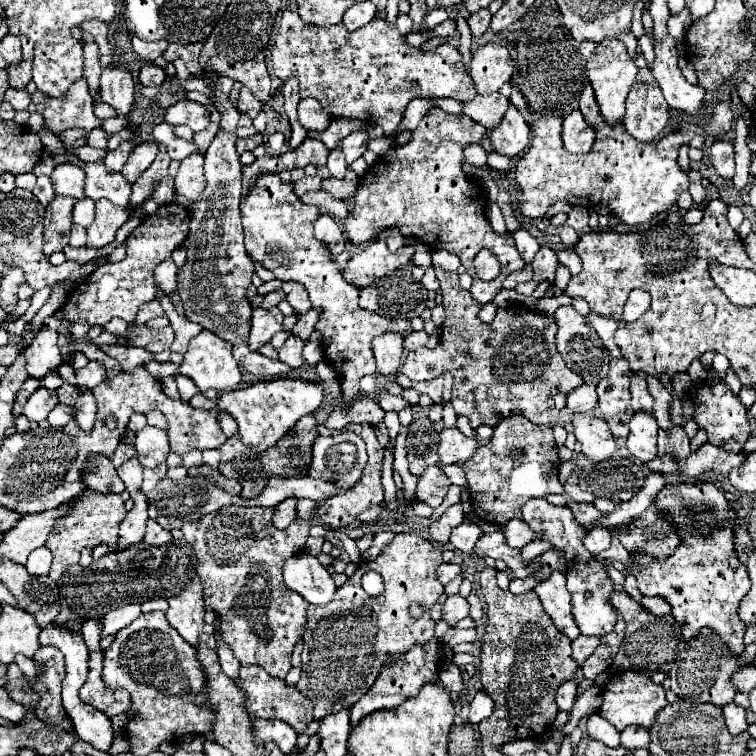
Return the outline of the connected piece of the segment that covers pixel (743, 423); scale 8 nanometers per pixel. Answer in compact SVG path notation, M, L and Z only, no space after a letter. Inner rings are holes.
M705 383L693 397L695 397L693 419L701 429L709 433L709 443L729 453L743 453L743 445L751 435L751 423L749 423L747 409L739 401L739 397L733 395L725 383Z

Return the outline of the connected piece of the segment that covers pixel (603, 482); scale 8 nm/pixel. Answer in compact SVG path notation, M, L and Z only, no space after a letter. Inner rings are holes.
M609 459L593 469L579 473L579 487L593 495L607 495L619 501L629 501L645 483L647 471L643 463L633 459Z

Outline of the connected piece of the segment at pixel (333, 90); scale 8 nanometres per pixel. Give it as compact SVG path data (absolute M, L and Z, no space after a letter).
M283 11L277 23L271 63L273 73L278 77L272 79L273 87L277 90L289 77L297 77L301 97L315 97L317 101L321 101L325 113L331 119L355 117L361 121L377 123L383 127L385 137L389 137L399 127L393 123L399 123L403 119L407 105L417 97L449 97L457 101L471 101L477 95L473 81L467 75L461 63L461 55L455 47L451 47L449 43L441 43L429 51L411 47L405 43L405 37L399 33L397 25L391 25L379 17L357 31L347 31L343 23L335 27L307 27L295 11Z

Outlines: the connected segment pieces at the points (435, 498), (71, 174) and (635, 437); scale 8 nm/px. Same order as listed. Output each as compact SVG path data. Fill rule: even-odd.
M437 465L427 467L425 475L417 483L417 501L423 501L435 509L443 503L449 487L451 487L451 481L443 473L441 467L437 467Z
M73 163L57 165L51 173L51 181L53 181L57 195L67 195L67 197L75 197L75 199L85 197L85 191L83 191L85 173L81 167L77 167Z
M637 411L635 415L633 415L633 419L631 419L631 423L629 423L629 429L631 429L631 433L629 433L629 437L627 437L627 449L629 449L629 453L635 457L635 459L639 459L639 461L651 461L655 455L657 455L657 421L655 421L655 417L653 415L647 415L647 411Z

